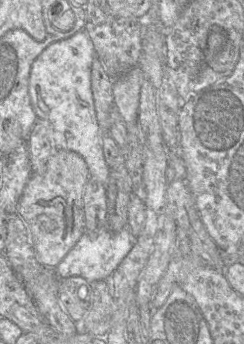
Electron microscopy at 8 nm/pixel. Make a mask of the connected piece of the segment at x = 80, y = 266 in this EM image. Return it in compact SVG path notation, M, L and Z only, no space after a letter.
M107 227L95 233L84 232L78 242L54 269L59 278L80 276L89 283L109 278L126 255L130 252L135 237L128 227L112 231Z

